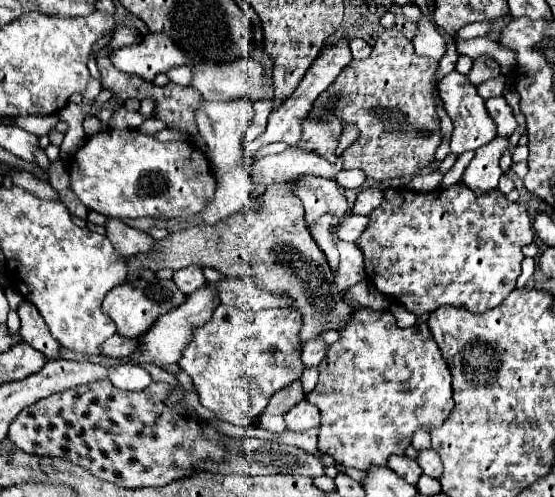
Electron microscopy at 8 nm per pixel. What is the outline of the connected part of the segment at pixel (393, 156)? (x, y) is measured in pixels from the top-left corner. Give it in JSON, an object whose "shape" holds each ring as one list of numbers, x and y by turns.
{"shape":[[386,28,372,48,372,54,364,60,352,60,336,78,336,82,322,92,322,96,316,100,312,114,320,116,322,106,334,102,334,98,340,98,336,102,336,114,340,120,344,120,344,126,356,124,360,130,360,138,356,144,352,144,344,154,344,168,360,168,374,180,394,180,394,178,410,178,422,168,430,166,436,160,436,148,442,142,442,130,440,130,440,118,436,112,436,100,434,100,434,76,438,70,438,62,432,58,420,58,414,52,412,42,398,30]]}

